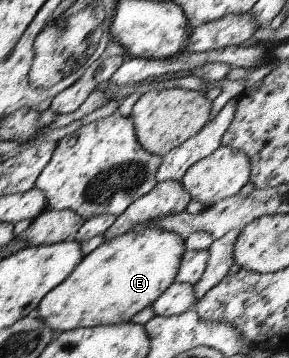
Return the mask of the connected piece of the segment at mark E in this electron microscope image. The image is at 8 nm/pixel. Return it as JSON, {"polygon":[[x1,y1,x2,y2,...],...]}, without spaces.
{"polygon":[[152,225,106,240,84,256,74,271,42,298,37,316,56,333,130,322,138,311,151,306,175,282,185,251,181,236]]}

